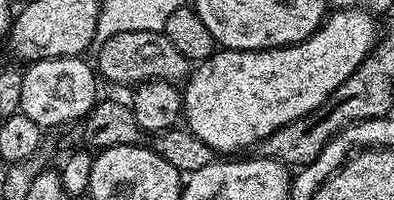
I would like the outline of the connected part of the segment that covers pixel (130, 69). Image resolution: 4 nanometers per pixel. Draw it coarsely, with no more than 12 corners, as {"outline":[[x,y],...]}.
{"outline":[[162,32],[98,43],[97,70],[119,86],[182,83],[189,63]]}

